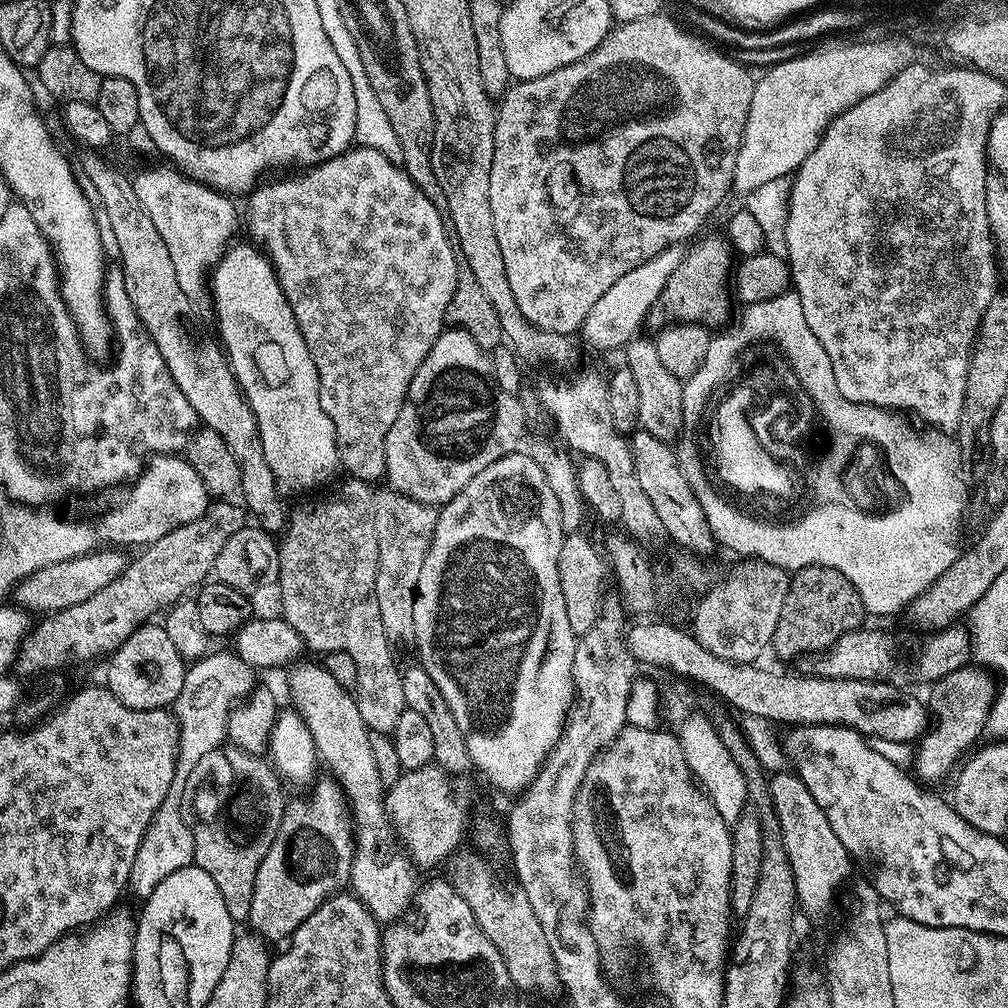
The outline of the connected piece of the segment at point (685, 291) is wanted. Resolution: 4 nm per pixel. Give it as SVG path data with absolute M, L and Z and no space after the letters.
M723 235L703 236L691 245L693 248L689 247L685 251L678 270L670 274L670 280L666 282L666 288L660 295L658 308L672 316L668 318L673 321L703 324L705 328L712 330L717 326L727 325L730 320L728 296L730 300L730 269L734 264L734 260L731 260L734 252Z

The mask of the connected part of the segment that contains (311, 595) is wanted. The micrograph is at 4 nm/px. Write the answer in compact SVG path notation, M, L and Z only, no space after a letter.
M342 480L328 490L333 492L325 491L301 499L304 501L293 512L291 509L287 513L282 533L284 541L281 539L278 544L282 619L298 630L311 651L313 648L319 654L341 652L354 658L358 714L369 732L391 734L405 707L401 669L396 668L396 660L392 657L394 648L384 633L382 614L378 614L378 530L374 526L374 488L366 480Z

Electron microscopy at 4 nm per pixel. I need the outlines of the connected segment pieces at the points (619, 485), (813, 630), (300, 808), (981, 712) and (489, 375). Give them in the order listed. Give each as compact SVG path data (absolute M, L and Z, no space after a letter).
M580 372L569 380L560 380L555 384L552 380L544 380L538 387L538 404L552 415L556 423L556 432L561 441L573 453L580 452L581 457L598 458L602 466L606 466L610 474L612 489L622 505L619 523L624 524L629 535L637 539L652 540L664 532L662 518L654 511L650 498L646 498L638 474L634 474L634 460L630 454L628 440L614 426L610 414L610 398L608 397L608 381L596 372Z
M803 568L791 573L788 593L782 602L782 614L772 635L770 648L773 653L776 651L784 660L804 656L807 652L819 654L826 651L842 634L853 632L854 629L861 627L865 620L866 613L862 598L847 578L829 568Z
M334 778L327 779L317 779L311 785L312 797L309 800L287 801L278 834L266 858L262 858L262 866L258 866L258 878L254 878L254 899L250 901L247 923L252 924L251 931L263 936L265 941L287 941L314 910L318 910L332 896L349 887L352 859L356 853L352 809L348 807L348 800L340 789L340 783Z
M965 666L946 674L931 685L930 716L934 726L929 727L914 748L915 775L921 781L940 780L948 771L951 773L961 757L977 743L975 740L985 735L984 724L991 712L998 687L997 681L987 675L992 677L983 667Z
M445 327L434 346L430 346L430 354L426 354L422 366L418 366L402 402L402 410L398 410L398 418L394 418L390 434L386 434L384 476L387 483L423 504L449 504L462 489L470 486L470 478L478 478L486 466L521 447L524 415L526 409L521 397L498 386L491 355L470 338L466 329Z

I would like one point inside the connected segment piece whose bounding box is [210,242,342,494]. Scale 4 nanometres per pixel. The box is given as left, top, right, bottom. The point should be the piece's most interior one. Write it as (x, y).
(258, 332)

